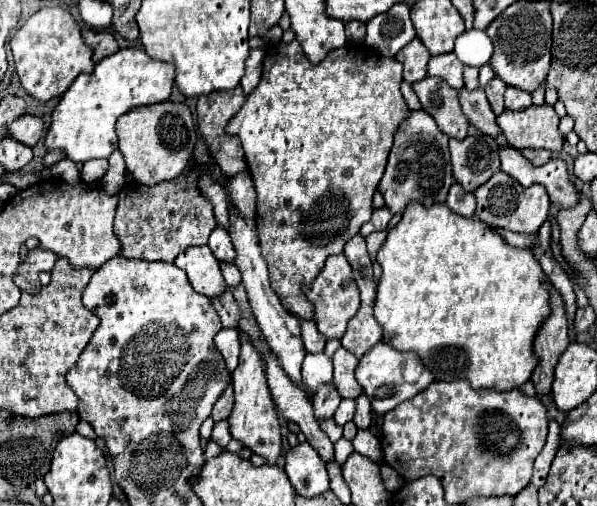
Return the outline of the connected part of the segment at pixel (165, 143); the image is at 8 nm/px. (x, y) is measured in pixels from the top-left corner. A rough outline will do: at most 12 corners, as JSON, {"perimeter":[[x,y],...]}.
{"perimeter":[[186,104],[118,118],[118,150],[136,182],[174,180],[196,142]]}

